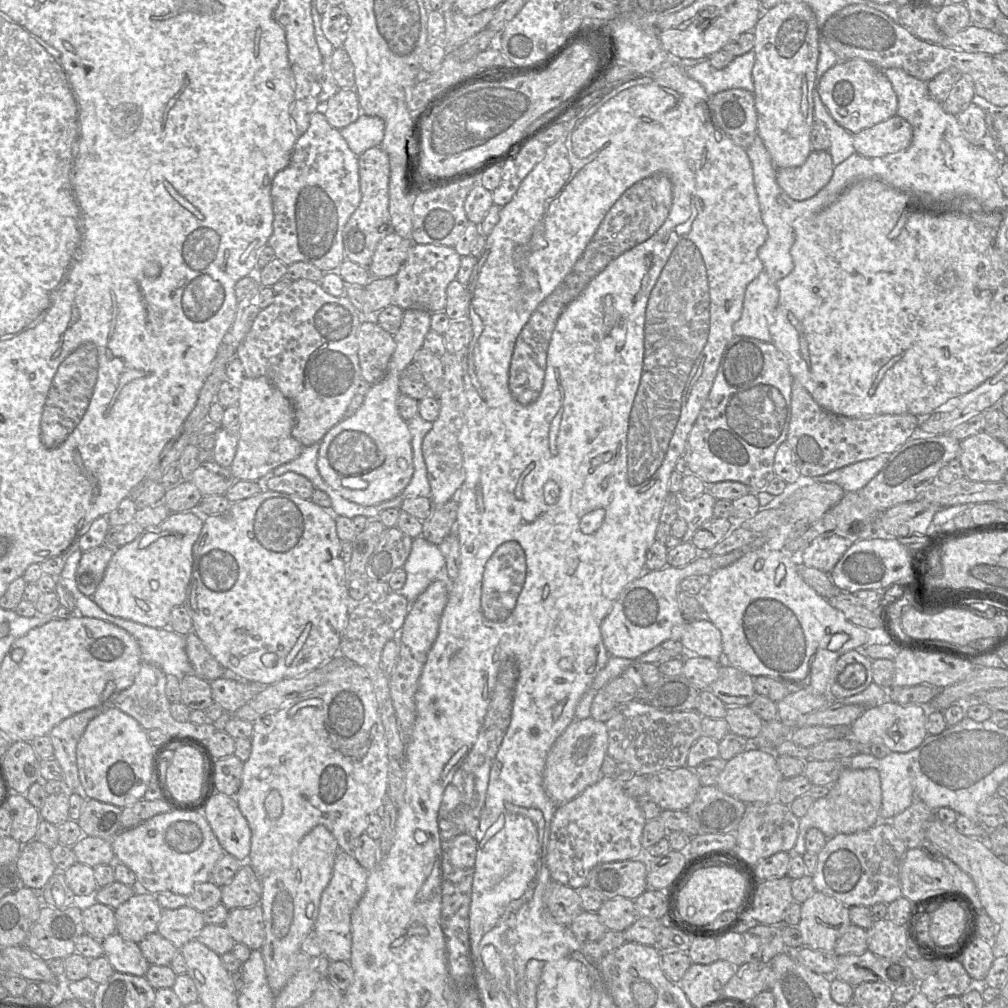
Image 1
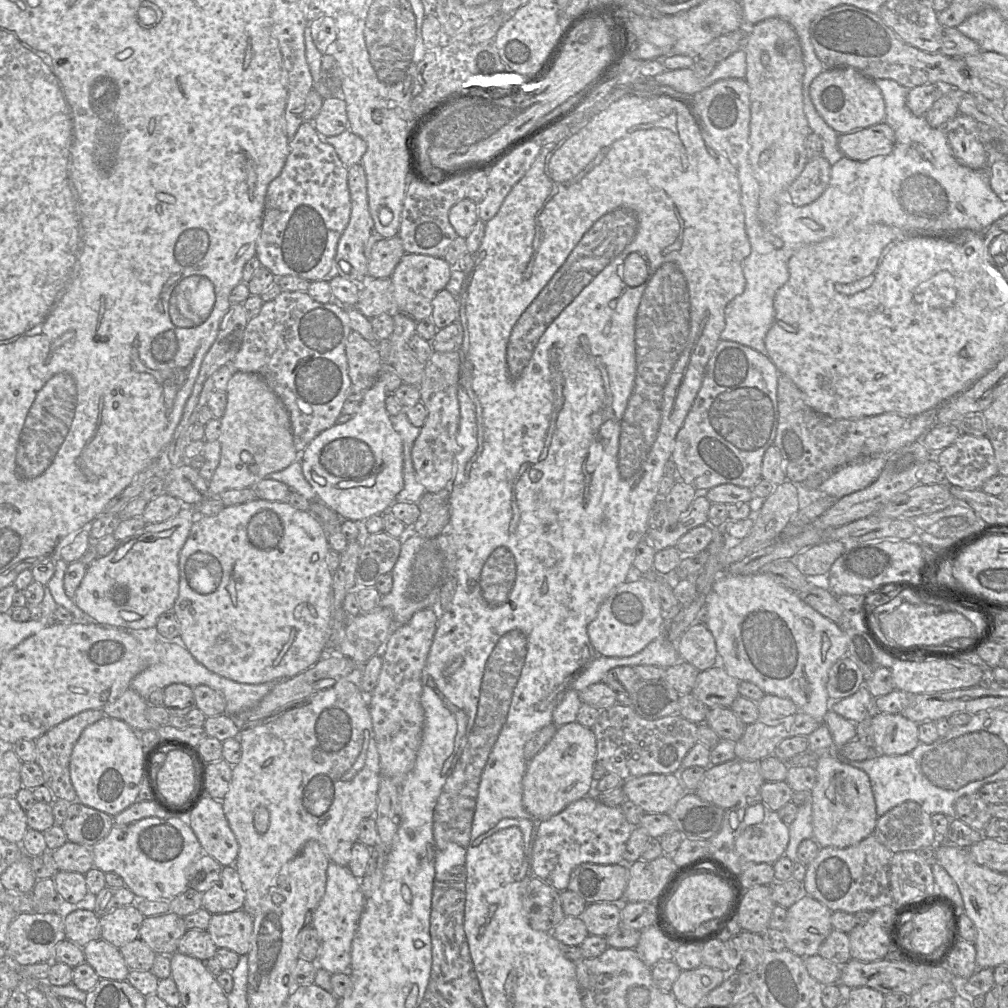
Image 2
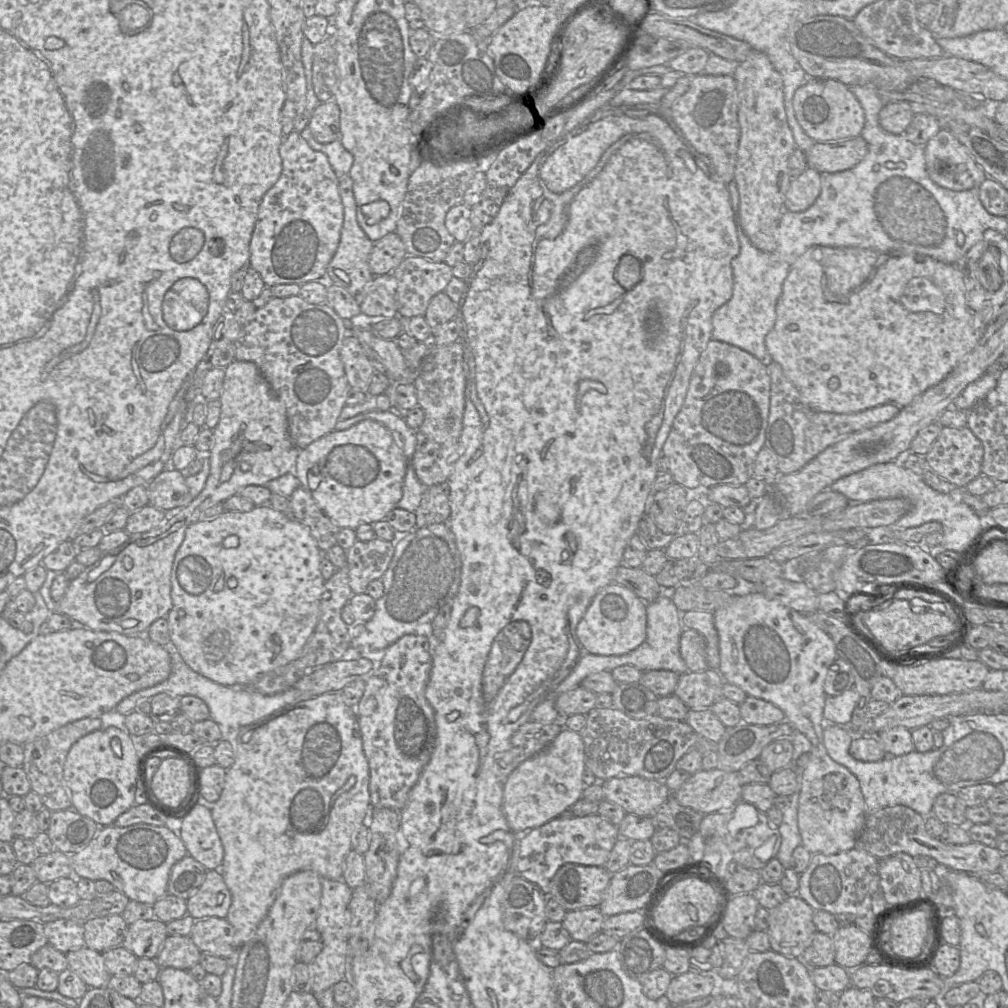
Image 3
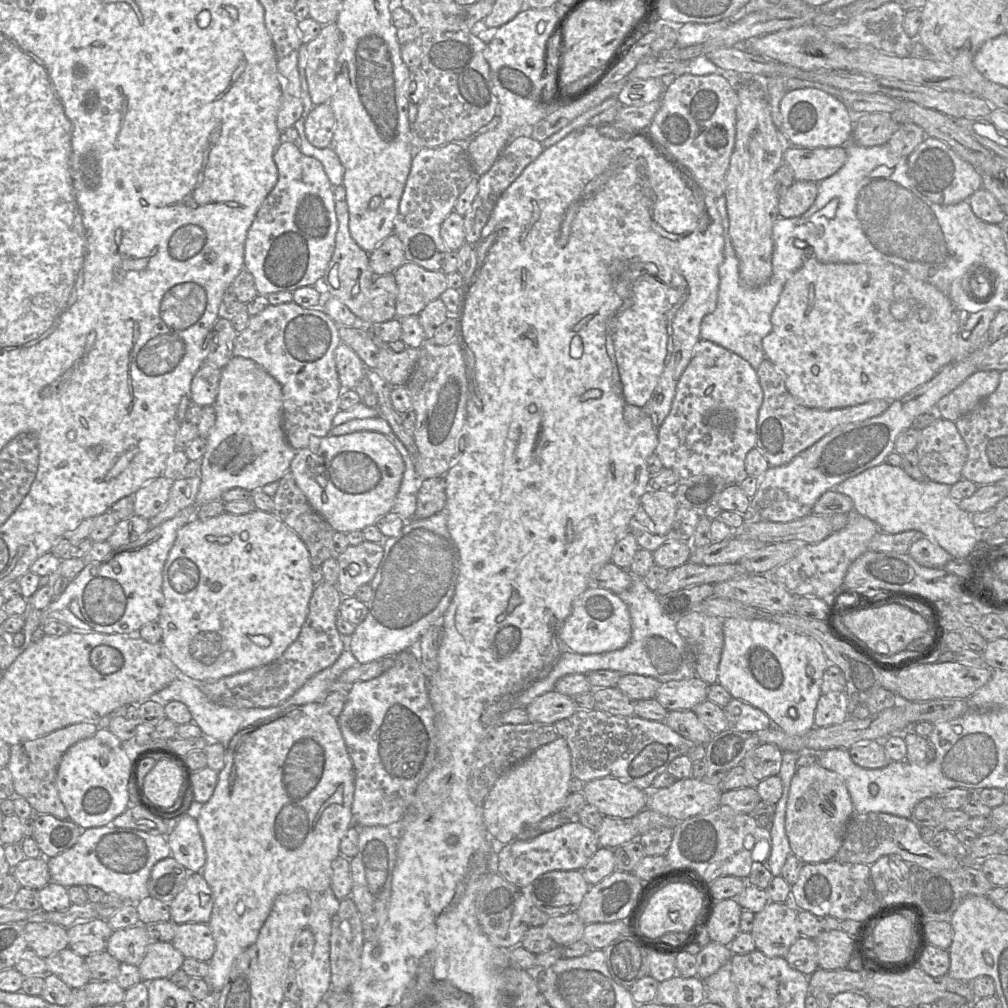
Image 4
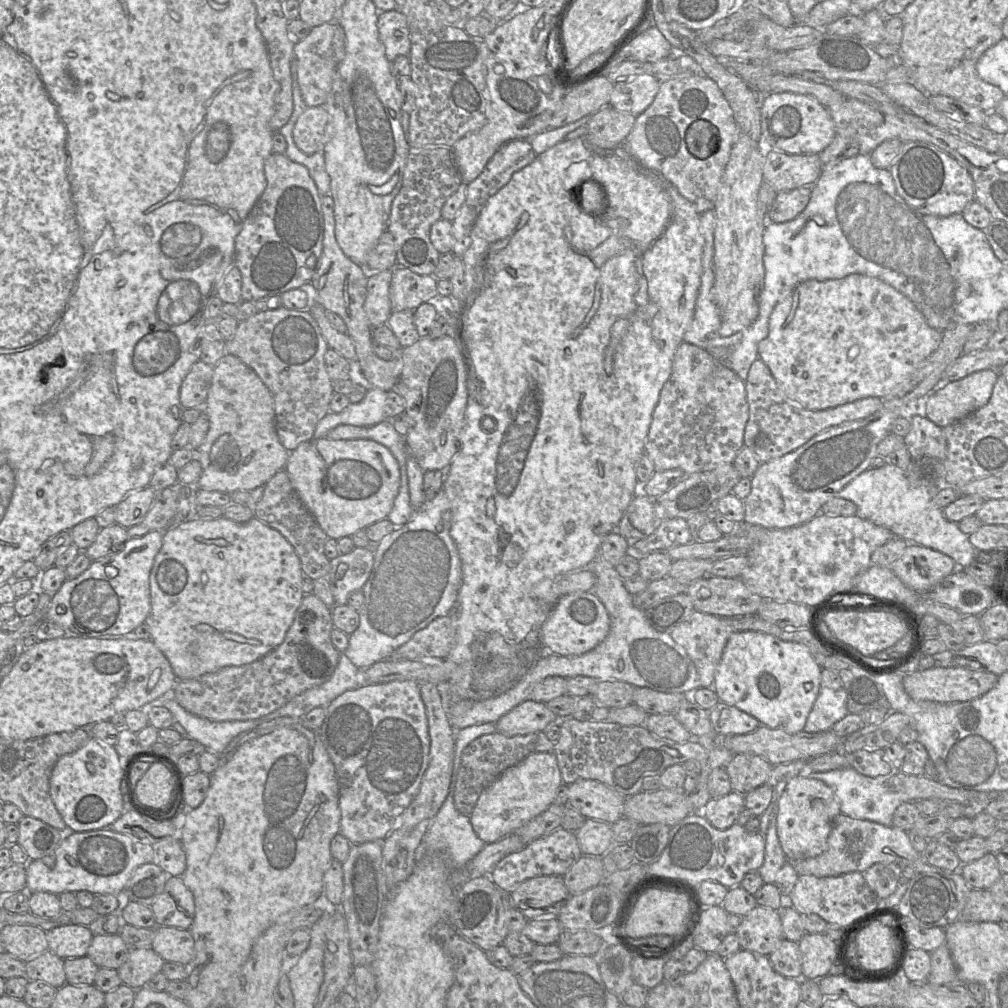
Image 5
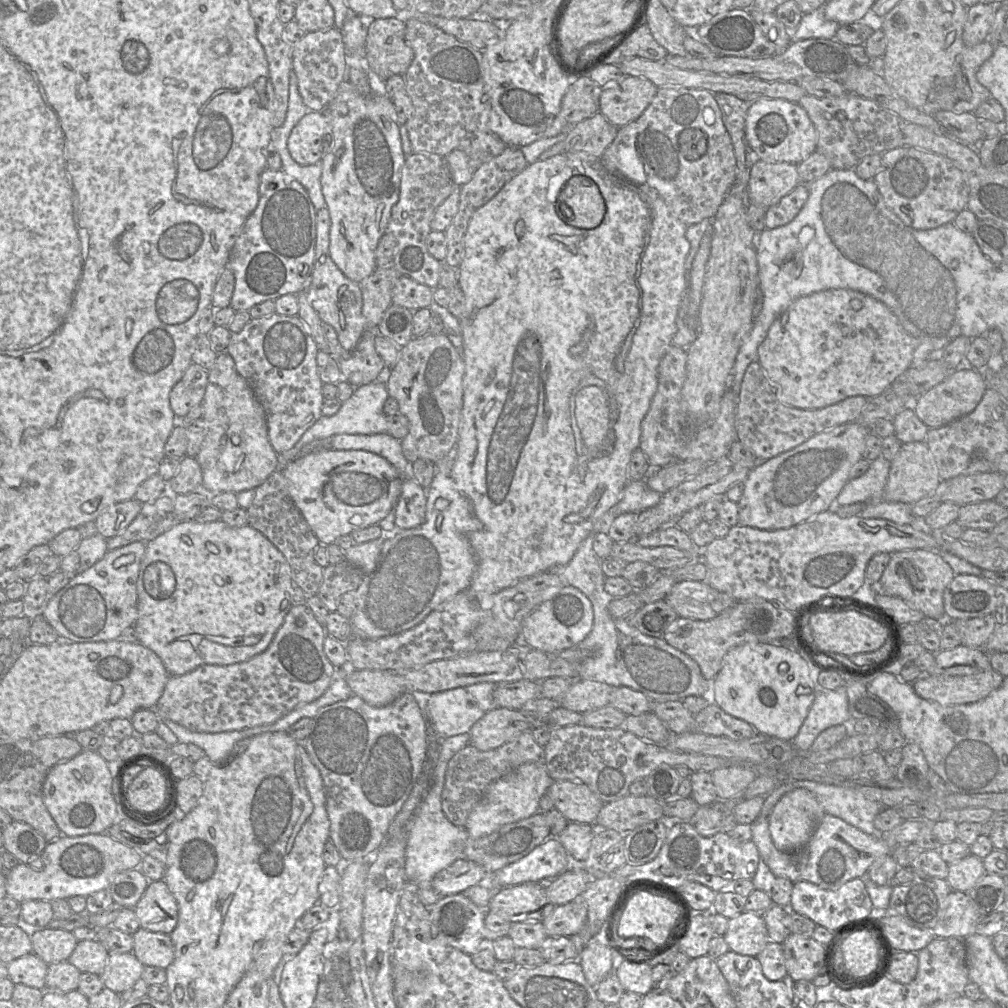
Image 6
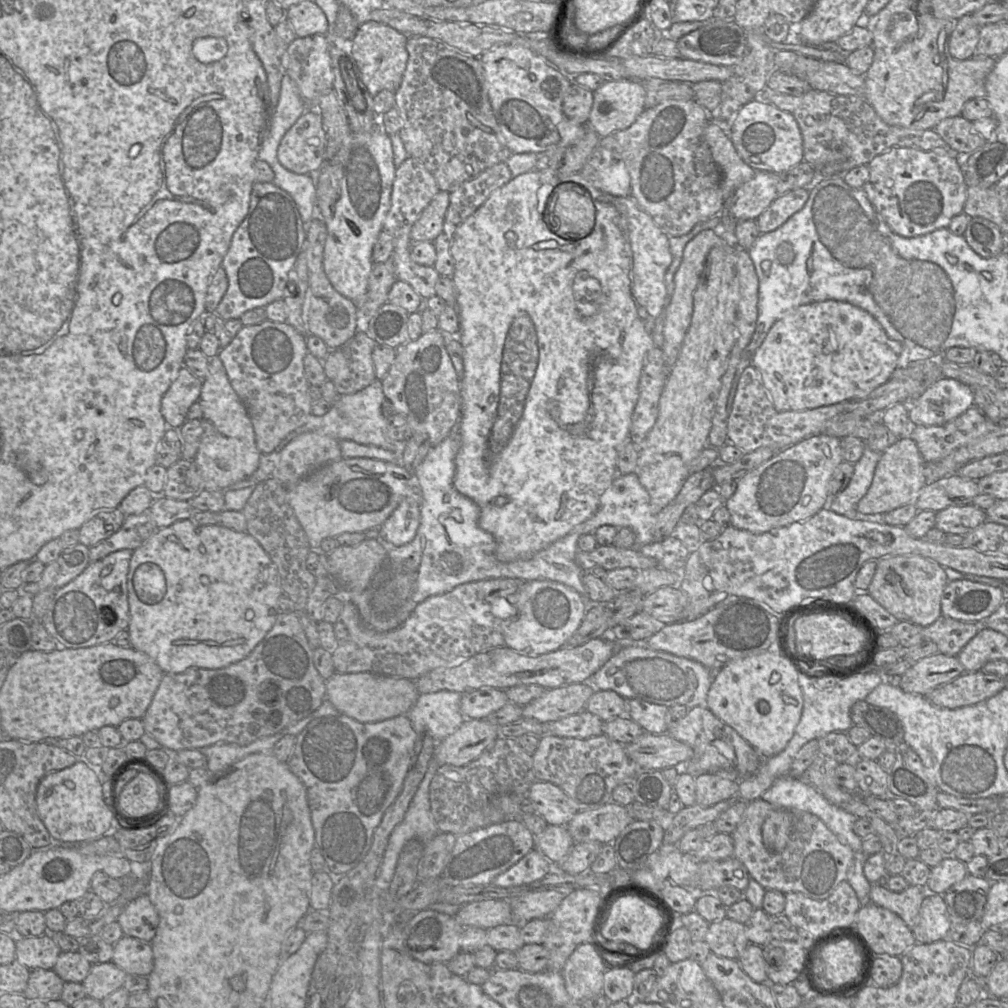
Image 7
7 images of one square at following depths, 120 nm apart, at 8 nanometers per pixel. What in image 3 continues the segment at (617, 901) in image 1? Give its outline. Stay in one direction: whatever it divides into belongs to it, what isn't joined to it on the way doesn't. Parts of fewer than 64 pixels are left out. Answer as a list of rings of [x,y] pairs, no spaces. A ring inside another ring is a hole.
[[[588,907],[566,911],[561,923],[570,934],[571,940],[586,942],[602,930],[605,918],[599,907]]]

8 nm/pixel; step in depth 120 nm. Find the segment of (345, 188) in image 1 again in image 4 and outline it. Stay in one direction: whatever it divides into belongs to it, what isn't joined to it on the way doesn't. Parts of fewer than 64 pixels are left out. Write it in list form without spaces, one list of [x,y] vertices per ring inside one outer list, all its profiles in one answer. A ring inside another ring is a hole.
[[[281,142],[273,159],[278,169],[278,181],[257,211],[245,242],[245,268],[253,275],[257,292],[261,295],[293,292],[302,286],[312,286],[322,278],[332,258],[338,230],[333,186],[322,164],[302,154],[292,142]]]

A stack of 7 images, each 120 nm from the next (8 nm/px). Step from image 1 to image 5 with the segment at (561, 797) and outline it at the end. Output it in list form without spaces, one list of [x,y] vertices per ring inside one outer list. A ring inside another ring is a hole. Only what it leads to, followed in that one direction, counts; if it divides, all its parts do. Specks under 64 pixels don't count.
[[[554,752],[531,754],[484,789],[469,816],[472,828],[485,845],[495,843],[546,811],[563,785]]]

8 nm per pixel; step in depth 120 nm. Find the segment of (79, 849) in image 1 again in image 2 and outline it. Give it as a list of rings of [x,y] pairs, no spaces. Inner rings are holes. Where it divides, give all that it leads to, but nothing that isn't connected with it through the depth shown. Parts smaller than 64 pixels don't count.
[[[67,841],[52,852],[58,871],[71,871],[85,874],[94,867],[93,846]]]

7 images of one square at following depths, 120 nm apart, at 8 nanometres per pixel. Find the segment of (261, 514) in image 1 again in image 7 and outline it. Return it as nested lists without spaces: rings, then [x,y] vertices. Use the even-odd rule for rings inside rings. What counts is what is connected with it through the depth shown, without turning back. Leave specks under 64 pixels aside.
[[[190,518],[158,529],[145,543],[132,552],[127,589],[130,614],[127,630],[131,646],[154,660],[164,674],[182,673],[189,668],[225,668],[247,657],[274,626],[280,614],[278,599],[283,594],[277,566],[253,536],[248,532],[237,532],[221,524],[199,525]]]

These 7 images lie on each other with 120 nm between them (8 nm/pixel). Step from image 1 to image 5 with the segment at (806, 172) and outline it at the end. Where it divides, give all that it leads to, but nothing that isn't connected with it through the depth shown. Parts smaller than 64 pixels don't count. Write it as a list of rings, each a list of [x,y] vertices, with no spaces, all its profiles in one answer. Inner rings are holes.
[[[810,186],[779,193],[767,213],[768,223],[785,223],[798,217],[807,207],[811,194]]]

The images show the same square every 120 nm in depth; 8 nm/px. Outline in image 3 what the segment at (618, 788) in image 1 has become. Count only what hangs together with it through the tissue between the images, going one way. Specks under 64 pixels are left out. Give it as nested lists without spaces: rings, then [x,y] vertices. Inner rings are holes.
[[[598,814],[585,817],[560,816],[518,836],[515,872],[544,892],[557,870],[565,864],[602,867],[618,839],[618,826]]]

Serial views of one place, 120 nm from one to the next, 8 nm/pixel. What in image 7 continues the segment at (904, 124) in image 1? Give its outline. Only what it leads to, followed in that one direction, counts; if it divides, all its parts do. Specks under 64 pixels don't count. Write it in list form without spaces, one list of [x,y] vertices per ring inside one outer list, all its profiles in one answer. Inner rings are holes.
[[[760,171],[740,186],[733,195],[733,218],[737,222],[756,220],[779,197],[779,178],[780,174]]]

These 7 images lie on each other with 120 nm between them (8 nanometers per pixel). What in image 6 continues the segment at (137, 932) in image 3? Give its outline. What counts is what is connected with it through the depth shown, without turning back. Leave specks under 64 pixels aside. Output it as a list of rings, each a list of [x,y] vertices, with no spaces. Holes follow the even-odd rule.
[[[87,939],[78,941],[67,961],[81,973],[100,975],[107,964],[109,956],[106,949],[97,940]]]

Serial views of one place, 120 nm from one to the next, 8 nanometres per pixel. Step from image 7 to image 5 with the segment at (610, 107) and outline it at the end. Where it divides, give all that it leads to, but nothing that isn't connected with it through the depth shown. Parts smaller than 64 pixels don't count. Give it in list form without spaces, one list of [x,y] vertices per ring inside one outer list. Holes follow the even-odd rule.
[[[651,74],[637,75],[614,85],[609,105],[618,111],[639,116],[652,105],[660,85],[660,81]]]

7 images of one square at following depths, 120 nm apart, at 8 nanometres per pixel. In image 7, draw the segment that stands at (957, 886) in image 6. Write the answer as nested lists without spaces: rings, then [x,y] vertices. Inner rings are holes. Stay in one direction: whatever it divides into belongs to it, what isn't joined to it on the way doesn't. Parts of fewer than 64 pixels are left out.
[[[948,856],[938,865],[931,868],[929,879],[925,885],[929,894],[943,894],[951,886],[968,875],[966,863]]]

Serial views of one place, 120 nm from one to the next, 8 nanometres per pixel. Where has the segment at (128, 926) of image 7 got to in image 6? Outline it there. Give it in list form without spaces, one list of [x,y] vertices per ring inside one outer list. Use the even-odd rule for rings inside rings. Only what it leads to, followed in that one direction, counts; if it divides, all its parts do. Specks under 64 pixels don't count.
[[[163,880],[150,882],[134,907],[142,929],[170,934],[178,920],[178,905]]]

